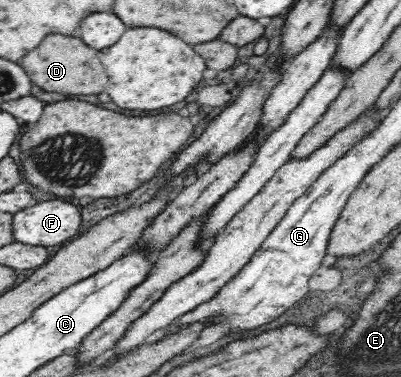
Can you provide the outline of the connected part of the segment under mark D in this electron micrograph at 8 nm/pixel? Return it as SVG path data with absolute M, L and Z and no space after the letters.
M51 34L43 40L39 48L29 52L21 60L23 70L33 84L43 88L45 92L59 94L101 94L107 88L107 74L97 60L97 52L85 46L79 38L67 38L63 34Z

